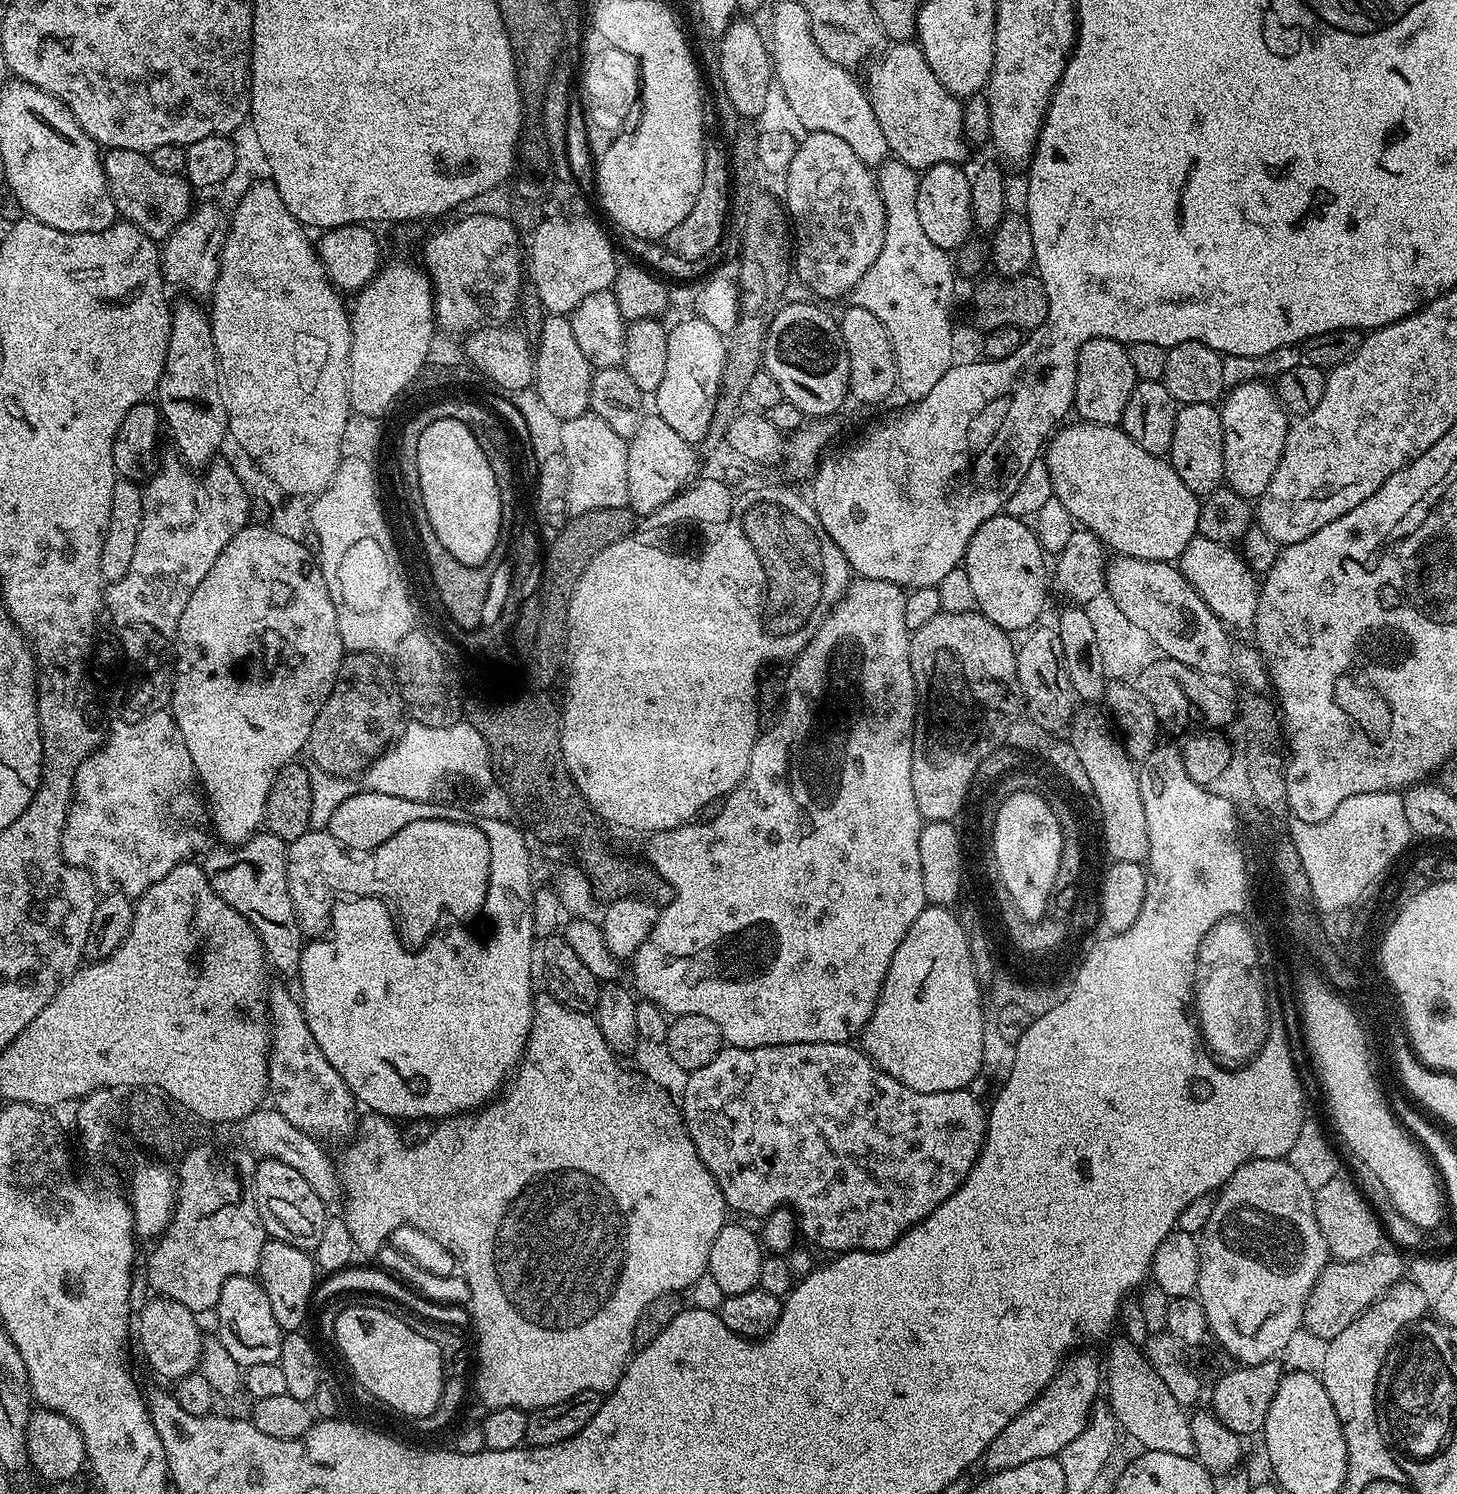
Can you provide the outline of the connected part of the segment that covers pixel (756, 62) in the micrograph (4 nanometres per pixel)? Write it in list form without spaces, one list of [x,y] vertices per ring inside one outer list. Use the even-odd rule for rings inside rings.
[[[734,19],[723,36],[719,37],[718,44],[720,44],[720,84],[724,87],[733,110],[740,116],[756,118],[766,106],[767,92],[774,88],[774,73],[769,41],[752,20],[755,19]]]

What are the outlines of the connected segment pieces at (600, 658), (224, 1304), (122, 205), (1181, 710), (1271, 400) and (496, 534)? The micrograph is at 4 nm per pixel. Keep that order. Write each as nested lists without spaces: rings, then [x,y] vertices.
[[[756,488],[753,492],[744,492],[741,496],[739,493],[735,497],[730,518],[715,529],[716,537],[701,552],[696,552],[693,556],[688,552],[667,552],[666,549],[659,548],[656,544],[647,544],[644,540],[629,538],[614,542],[614,546],[606,546],[606,550],[599,552],[590,562],[590,566],[586,570],[582,570],[580,580],[574,586],[572,596],[568,599],[568,639],[566,641],[566,680],[568,676],[568,689],[565,690],[564,696],[562,692],[560,749],[564,755],[566,766],[578,786],[578,790],[586,798],[586,802],[592,807],[593,812],[596,813],[601,821],[606,822],[606,820],[609,820],[610,823],[617,824],[620,828],[629,828],[632,832],[645,832],[645,834],[668,832],[672,828],[681,828],[684,824],[695,821],[699,817],[696,815],[707,804],[714,803],[716,799],[719,801],[721,798],[727,797],[728,793],[733,792],[744,781],[744,775],[746,775],[750,766],[750,754],[754,750],[758,735],[758,727],[756,728],[756,675],[763,670],[764,664],[770,663],[771,660],[785,660],[785,662],[788,662],[795,658],[808,645],[810,638],[814,638],[814,634],[820,629],[820,624],[825,616],[844,597],[844,591],[848,589],[850,583],[848,560],[842,554],[842,550],[838,550],[838,546],[824,531],[817,531],[814,526],[819,525],[819,522],[820,519],[816,509],[812,507],[805,497],[803,500],[794,489]]]
[[[235,1276],[222,1286],[218,1302],[214,1309],[216,1315],[215,1335],[220,1337],[226,1354],[238,1362],[241,1369],[259,1366],[262,1362],[277,1362],[282,1354],[282,1338],[278,1322],[274,1322],[274,1313],[270,1311],[270,1298],[262,1290],[259,1279],[251,1276]]]
[[[110,148],[103,153],[102,159],[108,192],[117,213],[127,223],[138,226],[138,230],[145,232],[151,240],[167,240],[176,227],[192,215],[194,189],[183,175],[162,174],[152,159],[138,150]]]
[[[1159,658],[1142,670],[1138,687],[1142,698],[1150,706],[1157,725],[1163,731],[1164,728],[1168,732],[1185,731],[1184,733],[1189,730],[1220,730],[1223,724],[1228,726],[1233,723],[1234,708],[1232,704],[1228,705],[1227,698],[1218,689],[1211,688],[1207,682],[1209,683],[1201,673],[1190,666]]]
[[[1248,380],[1230,392],[1219,405],[1224,439],[1224,484],[1238,494],[1258,498],[1266,486],[1270,486],[1274,470],[1278,470],[1286,446],[1290,416],[1280,404],[1271,383]]]
[[[435,424],[426,433],[422,442],[421,468],[424,479],[424,500],[426,508],[432,512],[432,525],[440,532],[440,541],[448,544],[451,552],[456,552],[458,562],[471,568],[479,568],[489,563],[492,551],[500,540],[502,525],[500,522],[500,491],[494,478],[494,470],[490,470],[490,462],[486,455],[480,455],[481,448],[472,445],[472,435],[464,432],[460,424]]]

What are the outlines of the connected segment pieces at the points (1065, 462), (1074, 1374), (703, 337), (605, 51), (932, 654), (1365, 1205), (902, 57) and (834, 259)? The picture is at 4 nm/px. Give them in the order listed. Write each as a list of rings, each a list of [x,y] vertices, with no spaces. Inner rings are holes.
[[[1065,423],[1047,441],[1042,460],[1048,463],[1048,480],[1052,483],[1051,495],[1056,496],[1058,502],[1066,506],[1066,510],[1070,510],[1077,525],[1093,532],[1101,544],[1111,551],[1113,548],[1113,553],[1143,560],[1179,561],[1186,546],[1198,535],[1196,527],[1201,497],[1195,496],[1190,486],[1186,486],[1182,478],[1178,478],[1178,474],[1165,457],[1142,450],[1138,442],[1127,436],[1123,427],[1075,423]]]
[[[1088,1352],[1076,1355],[1069,1355],[1066,1362],[1061,1363],[1048,1389],[1030,1407],[1022,1410],[1022,1414],[1011,1420],[994,1442],[990,1442],[982,1457],[982,1464],[988,1467],[989,1473],[1022,1466],[1022,1462],[1030,1462],[1034,1458],[1059,1457],[1063,1448],[1082,1434],[1093,1405],[1097,1403],[1096,1395],[1102,1392],[1102,1364]]]
[[[692,314],[689,320],[680,320],[668,328],[666,371],[654,393],[654,412],[687,444],[696,446],[706,436],[710,418],[714,415],[714,404],[719,399],[726,358],[725,337],[698,314]]]
[[[591,19],[587,21],[586,30],[588,33],[584,36],[584,77],[582,77],[581,80],[579,77],[578,80],[578,96],[579,99],[584,102],[584,110],[588,117],[588,137],[590,138],[590,146],[592,147],[592,158],[597,164],[601,164],[608,156],[608,150],[610,150],[612,143],[618,138],[626,138],[630,134],[634,134],[636,121],[641,120],[644,117],[644,111],[642,110],[645,108],[644,91],[647,90],[648,83],[644,81],[644,59],[642,59],[637,52],[631,52],[629,48],[620,48],[620,44],[612,44],[612,40],[608,40],[608,36],[604,36],[604,32],[600,32],[600,24],[595,24]]]
[[[979,610],[954,614],[953,612],[940,612],[926,626],[915,629],[910,636],[910,651],[912,654],[912,677],[914,678],[914,690],[916,691],[916,713],[912,719],[912,785],[914,786],[914,802],[918,802],[918,810],[925,821],[946,820],[955,821],[956,815],[964,808],[964,799],[968,796],[968,787],[980,768],[980,763],[987,761],[988,740],[992,740],[992,732],[1000,728],[1001,720],[1004,720],[1004,708],[1007,705],[1008,686],[1012,682],[1012,656],[1017,649],[1014,647],[1013,637],[1003,632],[994,622],[990,622]]]
[[[1337,1174],[1333,1180],[1326,1182],[1326,1186],[1315,1189],[1312,1197],[1314,1218],[1318,1218],[1318,1230],[1322,1230],[1322,1238],[1326,1238],[1328,1254],[1333,1261],[1365,1260],[1367,1256],[1381,1251],[1380,1219],[1369,1197],[1351,1179],[1343,1180],[1343,1175]]]
[[[892,42],[887,45],[888,53],[872,68],[866,81],[866,93],[874,115],[886,136],[889,153],[906,166],[923,170],[935,164],[954,164],[961,158],[960,151],[966,148],[962,130],[962,104],[957,97],[949,94],[934,78],[926,58],[920,53],[919,43]]]
[[[808,132],[792,153],[783,188],[794,249],[792,266],[795,277],[816,295],[832,300],[849,295],[862,274],[874,264],[885,236],[885,208],[871,169],[856,156],[852,147],[832,133]]]

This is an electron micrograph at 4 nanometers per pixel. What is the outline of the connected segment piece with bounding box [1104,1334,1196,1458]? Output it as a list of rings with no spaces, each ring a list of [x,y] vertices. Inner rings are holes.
[[[1118,1334],[1104,1357],[1104,1384],[1108,1405],[1112,1409],[1119,1427],[1126,1431],[1145,1451],[1174,1453],[1179,1457],[1194,1458],[1194,1438],[1190,1431],[1189,1413],[1185,1410],[1156,1370],[1149,1364],[1143,1349],[1123,1334]]]

